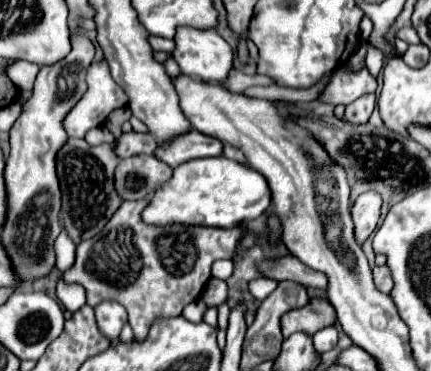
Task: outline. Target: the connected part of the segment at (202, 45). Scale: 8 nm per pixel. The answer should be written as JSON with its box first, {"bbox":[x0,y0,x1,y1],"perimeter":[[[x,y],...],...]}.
{"bbox":[175,28,233,82],"perimeter":[[[179,28],[175,34],[175,60],[183,74],[209,82],[225,82],[233,70],[233,50],[215,30]]]}

